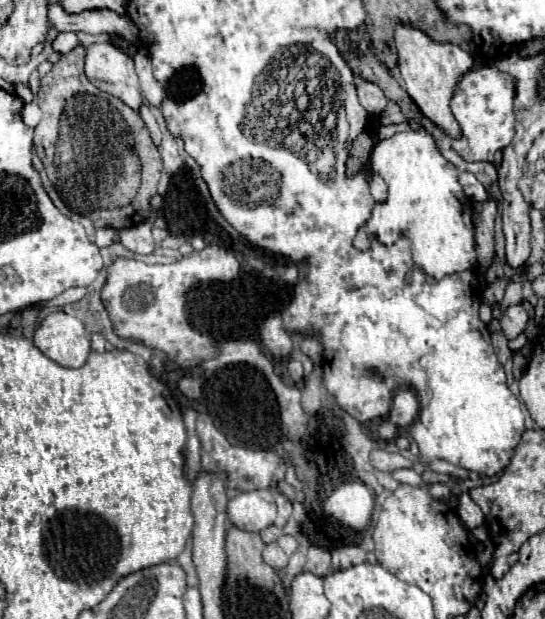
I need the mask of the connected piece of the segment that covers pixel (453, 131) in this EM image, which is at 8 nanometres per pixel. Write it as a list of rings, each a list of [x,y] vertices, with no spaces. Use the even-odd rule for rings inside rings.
[[[398,23],[396,25],[396,49],[398,49],[398,69],[402,73],[404,85],[412,101],[420,107],[420,111],[436,123],[440,129],[444,129],[452,139],[460,137],[460,125],[454,119],[450,111],[450,97],[454,93],[456,81],[474,65],[474,59],[470,53],[460,49],[458,45],[452,43],[438,43],[430,39],[422,29]]]

